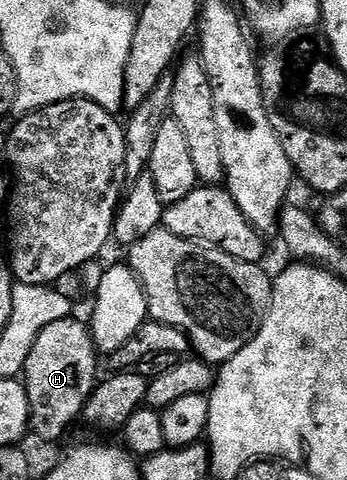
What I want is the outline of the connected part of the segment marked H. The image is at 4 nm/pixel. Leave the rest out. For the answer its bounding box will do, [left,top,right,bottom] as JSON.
[22,318,98,444]

